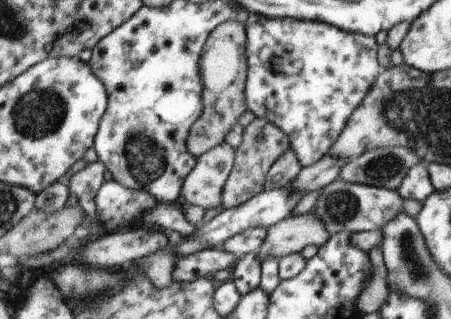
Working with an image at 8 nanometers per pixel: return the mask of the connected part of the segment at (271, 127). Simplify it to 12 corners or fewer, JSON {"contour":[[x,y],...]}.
{"contour":[[271,121],[244,127],[222,191],[224,210],[262,192],[290,139]]}

